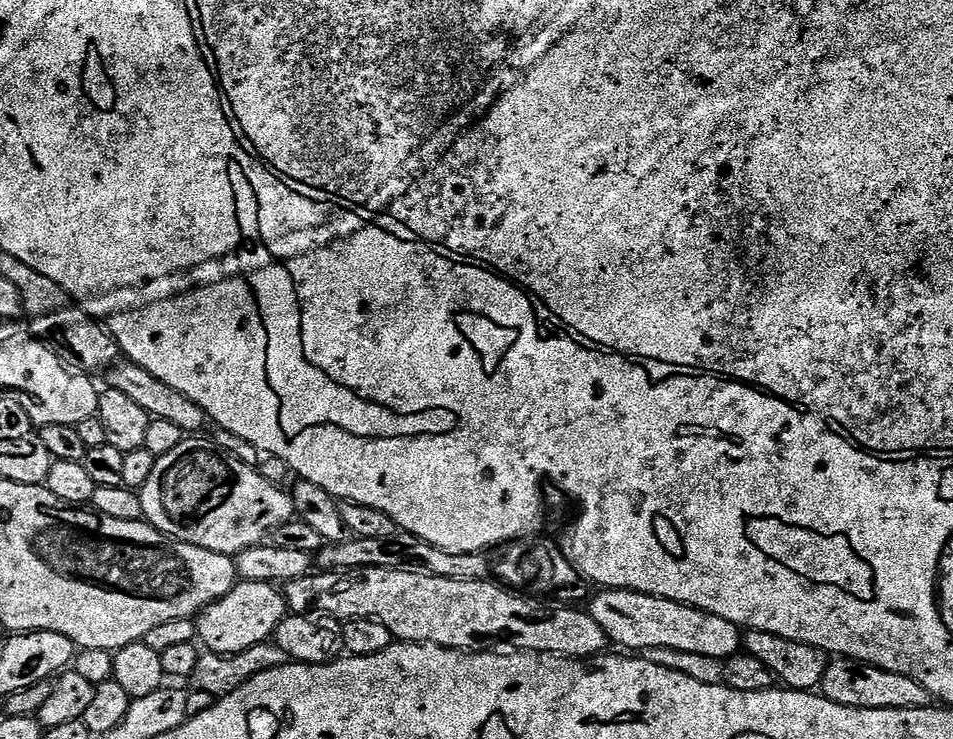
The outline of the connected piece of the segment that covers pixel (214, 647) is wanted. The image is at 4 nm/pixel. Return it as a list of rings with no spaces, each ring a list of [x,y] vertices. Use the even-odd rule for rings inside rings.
[[[240,580],[232,587],[230,594],[226,594],[221,600],[215,600],[195,617],[196,635],[199,643],[207,651],[217,652],[220,656],[233,656],[236,652],[250,650],[250,646],[269,643],[275,637],[276,627],[283,622],[289,612],[288,602],[284,599],[283,591],[277,585]]]

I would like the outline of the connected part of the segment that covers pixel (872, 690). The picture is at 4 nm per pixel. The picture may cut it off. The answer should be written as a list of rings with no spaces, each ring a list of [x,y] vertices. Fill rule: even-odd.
[[[836,658],[829,663],[824,675],[822,694],[835,704],[851,708],[930,708],[934,704],[930,690],[914,682],[914,678],[906,678],[897,672],[887,672],[875,668],[873,664],[863,664],[860,660],[847,658]]]

